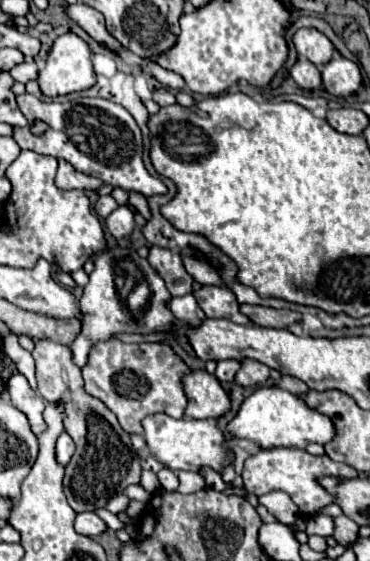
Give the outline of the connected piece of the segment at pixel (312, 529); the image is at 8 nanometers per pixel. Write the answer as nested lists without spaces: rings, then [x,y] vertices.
[[[314,515],[306,523],[306,533],[328,537],[334,533],[334,519],[330,515]]]

